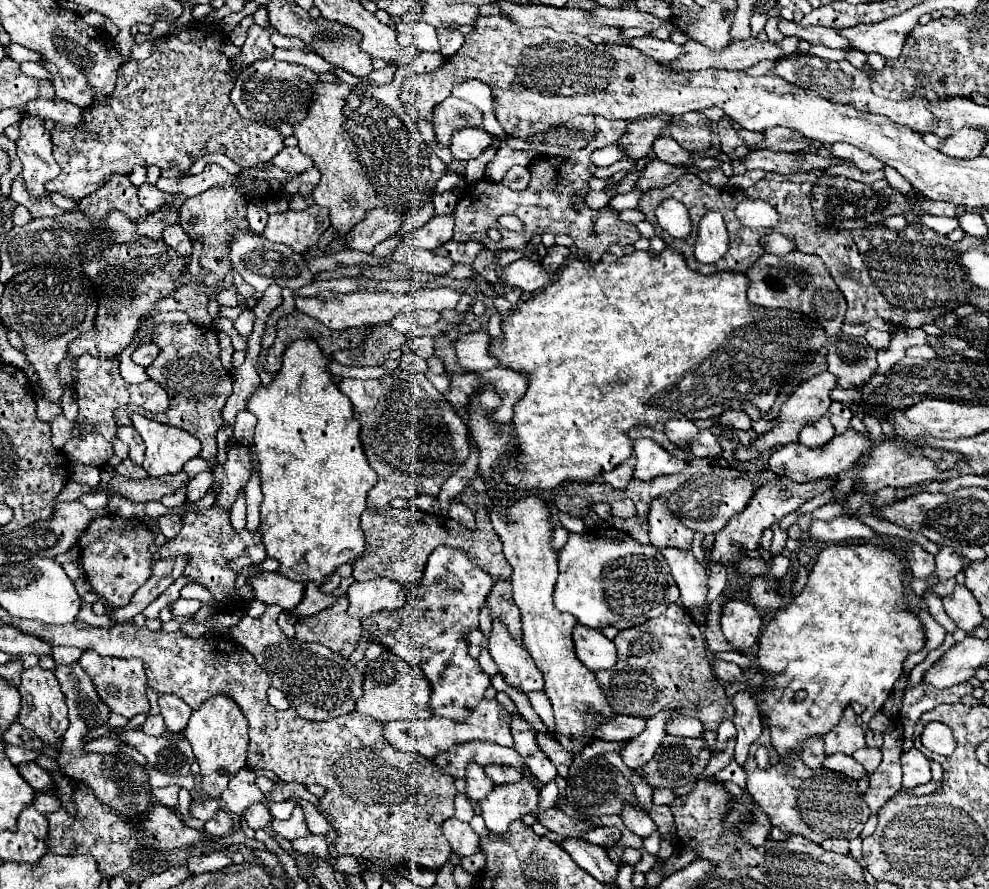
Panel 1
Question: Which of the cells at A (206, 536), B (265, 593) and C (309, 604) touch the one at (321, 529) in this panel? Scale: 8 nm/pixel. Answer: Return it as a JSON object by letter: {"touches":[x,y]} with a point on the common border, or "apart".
{"A":{"touches":[262,542]},"B":{"touches":[290,578]},"C":{"touches":[312,582]}}

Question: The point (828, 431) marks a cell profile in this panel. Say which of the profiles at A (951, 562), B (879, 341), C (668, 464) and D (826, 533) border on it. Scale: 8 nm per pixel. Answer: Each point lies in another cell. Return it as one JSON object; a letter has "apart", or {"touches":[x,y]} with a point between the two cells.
{"A":"apart","B":"apart","C":"apart","D":"apart"}

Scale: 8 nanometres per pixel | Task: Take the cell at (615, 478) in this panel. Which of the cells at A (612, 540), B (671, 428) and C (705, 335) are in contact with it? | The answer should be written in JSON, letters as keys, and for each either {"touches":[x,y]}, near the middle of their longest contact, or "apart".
{"A":"apart","B":"apart","C":{"touches":[616,466]}}

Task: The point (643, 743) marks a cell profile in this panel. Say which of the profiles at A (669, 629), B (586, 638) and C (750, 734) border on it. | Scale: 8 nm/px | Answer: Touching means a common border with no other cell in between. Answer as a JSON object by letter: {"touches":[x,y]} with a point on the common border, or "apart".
{"A":{"touches":[665,709]},"B":"apart","C":"apart"}

